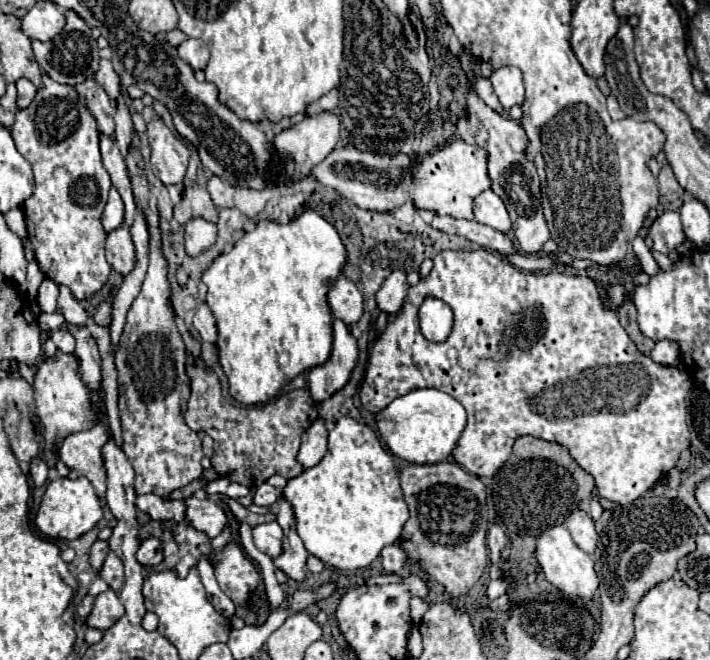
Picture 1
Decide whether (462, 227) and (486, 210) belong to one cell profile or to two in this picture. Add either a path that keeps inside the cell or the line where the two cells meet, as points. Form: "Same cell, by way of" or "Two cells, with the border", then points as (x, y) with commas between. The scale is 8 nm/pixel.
Two cells, with the border (473, 218), (478, 223), (481, 223), (482, 225), (487, 225), (488, 227), (495, 229), (496, 231), (501, 231), (502, 233), (507, 234), (512, 233)

